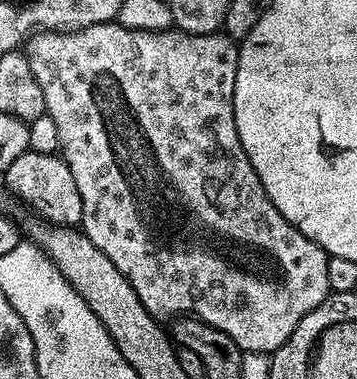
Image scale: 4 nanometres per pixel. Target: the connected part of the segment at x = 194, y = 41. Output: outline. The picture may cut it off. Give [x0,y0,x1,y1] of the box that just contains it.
[24,20,331,355]

